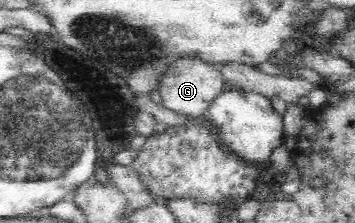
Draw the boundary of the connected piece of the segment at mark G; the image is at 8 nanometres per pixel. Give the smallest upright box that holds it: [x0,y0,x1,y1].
[159,60,226,118]

